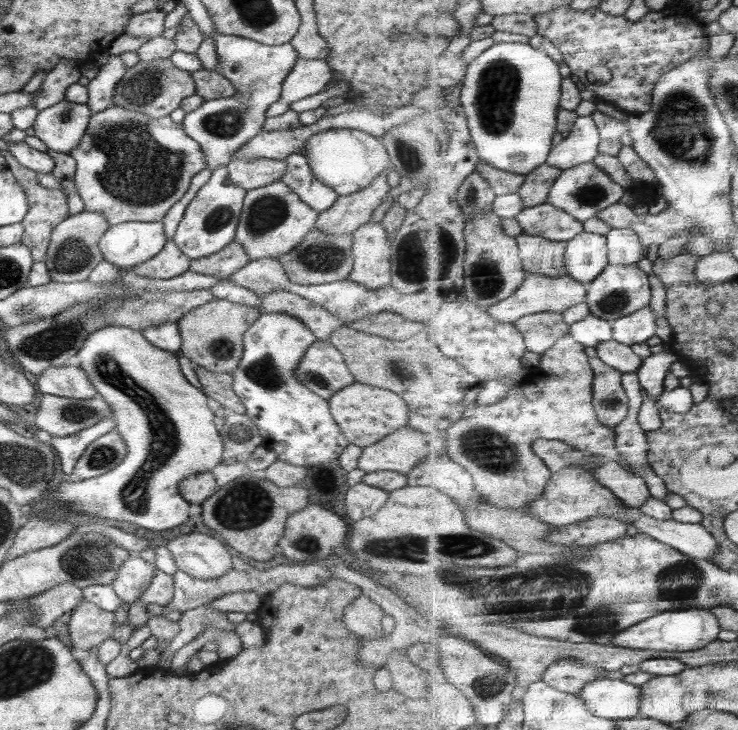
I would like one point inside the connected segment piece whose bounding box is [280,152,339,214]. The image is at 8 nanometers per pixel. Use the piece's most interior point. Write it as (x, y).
(298, 176)

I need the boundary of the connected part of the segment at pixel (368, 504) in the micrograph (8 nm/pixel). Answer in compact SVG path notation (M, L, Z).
M360 481L351 486L344 496L348 521L360 520L376 514L388 498L388 492Z

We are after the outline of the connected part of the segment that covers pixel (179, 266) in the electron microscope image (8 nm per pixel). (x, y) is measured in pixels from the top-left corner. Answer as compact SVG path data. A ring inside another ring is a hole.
M169 240L156 256L136 264L130 271L140 277L166 280L189 271L190 261L191 258L188 258L173 240Z

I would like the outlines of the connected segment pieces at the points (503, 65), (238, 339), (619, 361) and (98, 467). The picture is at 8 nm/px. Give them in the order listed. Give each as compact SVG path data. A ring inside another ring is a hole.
M521 38L518 42L495 43L490 50L486 50L482 56L478 56L478 58L470 64L467 77L465 78L462 105L464 105L466 113L468 113L470 129L476 147L481 155L481 160L492 164L497 168L508 170L512 173L526 174L527 176L529 176L534 170L537 170L540 166L546 165L555 148L554 138L558 133L558 114L560 114L560 110L563 109L561 104L564 80L564 74L560 72L560 64L558 64L548 52L534 48L534 46L528 43L524 38Z
M216 298L198 306L175 323L181 334L181 347L178 354L189 358L195 366L213 373L233 373L244 350L243 336L248 327L261 315L256 307Z
M612 339L597 347L598 354L606 364L621 370L623 373L637 372L645 364L645 359L641 354L633 349L633 346L624 344L616 339Z
M110 431L91 442L74 464L73 476L77 480L99 477L114 470L126 458L126 441L118 431Z

